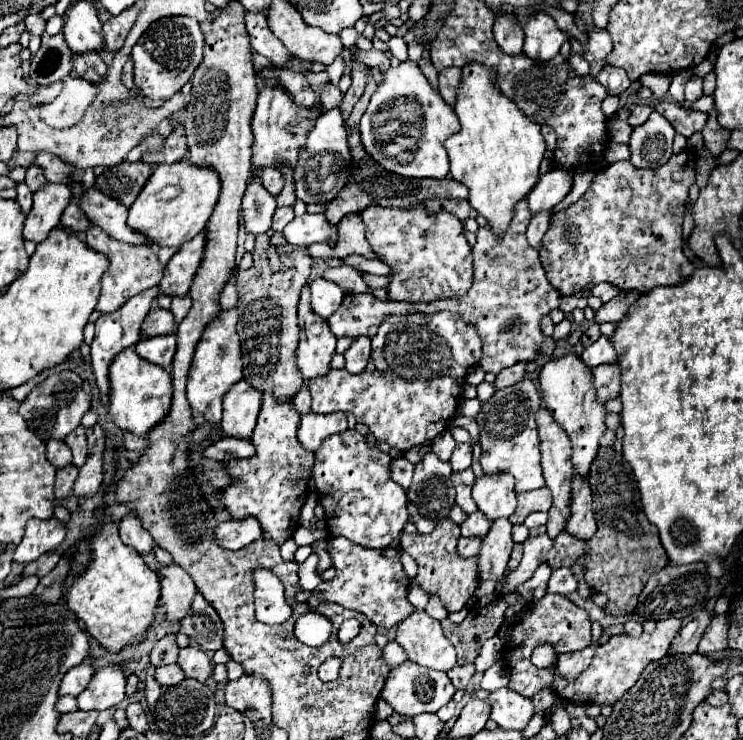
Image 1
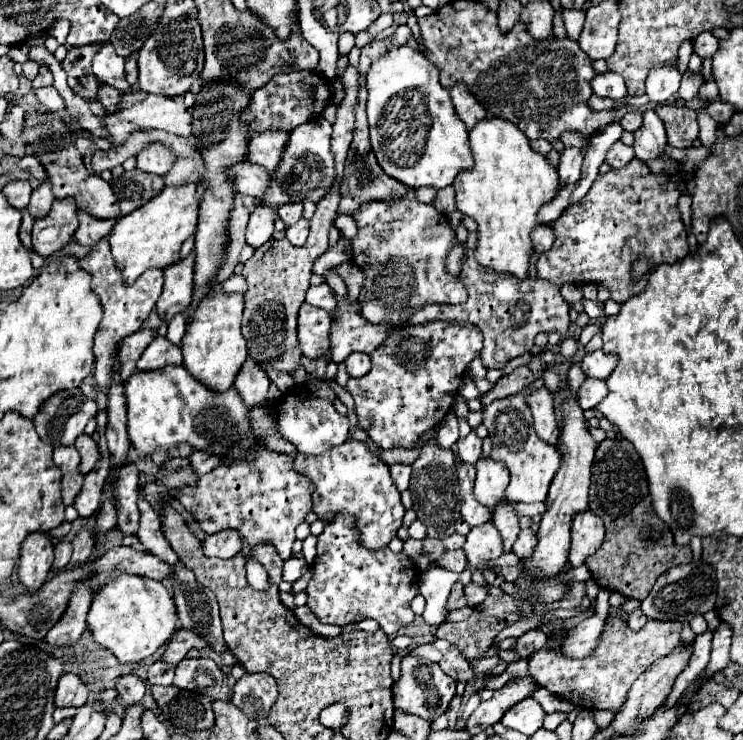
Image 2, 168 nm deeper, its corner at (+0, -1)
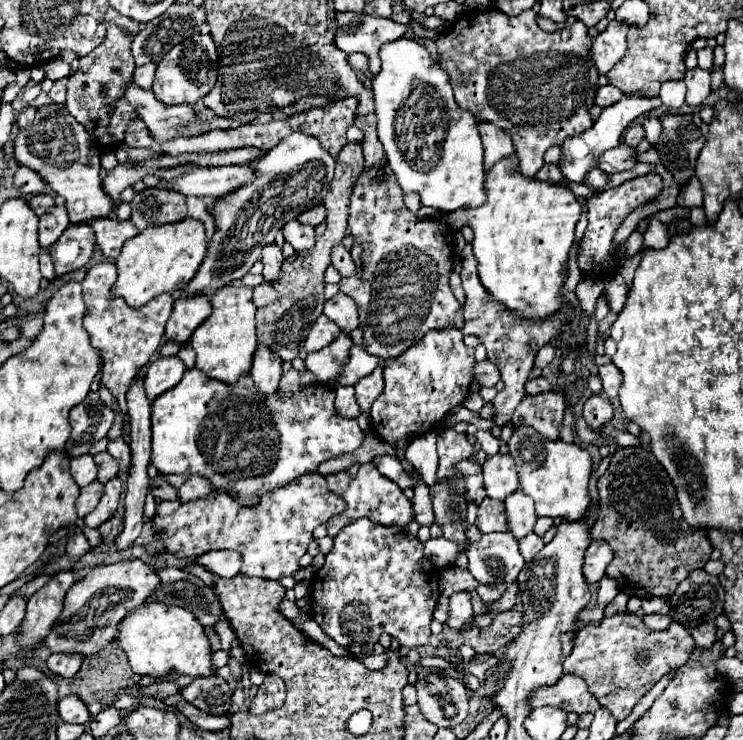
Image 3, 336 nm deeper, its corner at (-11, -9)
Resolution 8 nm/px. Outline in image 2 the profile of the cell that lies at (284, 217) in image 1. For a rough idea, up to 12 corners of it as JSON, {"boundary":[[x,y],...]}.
{"boundary":[[301,203],[279,207],[281,221],[289,227],[301,219]]}

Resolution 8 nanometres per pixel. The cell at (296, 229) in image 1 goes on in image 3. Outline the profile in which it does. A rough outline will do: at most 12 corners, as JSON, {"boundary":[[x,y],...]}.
{"boundary":[[288,221],[282,231],[294,251],[316,243],[314,227]]}

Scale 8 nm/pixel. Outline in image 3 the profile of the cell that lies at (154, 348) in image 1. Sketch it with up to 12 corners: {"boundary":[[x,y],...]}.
{"boundary":[[178,357],[154,361],[144,377],[150,401],[176,387],[186,367]]}

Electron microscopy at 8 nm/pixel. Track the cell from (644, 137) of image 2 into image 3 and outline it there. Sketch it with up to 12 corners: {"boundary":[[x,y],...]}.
{"boundary":[[656,117],[642,123],[646,139],[656,145],[662,135],[662,125]]}

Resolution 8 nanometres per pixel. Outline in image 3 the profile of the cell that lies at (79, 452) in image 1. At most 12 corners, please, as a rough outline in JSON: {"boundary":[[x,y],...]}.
{"boundary":[[108,451],[94,455],[98,481],[118,475],[118,463]]}

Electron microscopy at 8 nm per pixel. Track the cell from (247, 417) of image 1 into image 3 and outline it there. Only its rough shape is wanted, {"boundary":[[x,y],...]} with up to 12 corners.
{"boundary":[[260,343],[250,375],[260,393],[272,395],[282,359]]}

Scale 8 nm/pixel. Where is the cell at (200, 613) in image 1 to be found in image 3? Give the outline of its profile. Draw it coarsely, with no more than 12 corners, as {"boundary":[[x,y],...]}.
{"boundary":[[162,567],[146,601],[182,605],[214,627],[222,605],[204,581]]}

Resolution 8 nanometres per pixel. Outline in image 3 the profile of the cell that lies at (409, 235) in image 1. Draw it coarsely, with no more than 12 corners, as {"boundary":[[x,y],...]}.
{"boundary":[[388,165],[350,197],[362,347],[402,355],[462,329],[452,235],[420,221]]}

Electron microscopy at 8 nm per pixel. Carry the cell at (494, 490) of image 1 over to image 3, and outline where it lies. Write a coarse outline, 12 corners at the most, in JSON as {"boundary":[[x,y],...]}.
{"boundary":[[508,453],[488,457],[484,487],[502,501],[518,489],[516,465]]}

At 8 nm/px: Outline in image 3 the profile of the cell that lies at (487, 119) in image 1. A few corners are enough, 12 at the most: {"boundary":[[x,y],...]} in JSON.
{"boundary":[[502,159],[474,231],[478,277],[504,309],[564,305],[582,205]]}

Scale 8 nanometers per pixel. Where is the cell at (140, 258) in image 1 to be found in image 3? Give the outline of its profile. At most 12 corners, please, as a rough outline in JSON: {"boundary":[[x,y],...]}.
{"boundary":[[116,265],[88,269],[84,329],[118,399],[160,347],[174,299],[108,301]]}

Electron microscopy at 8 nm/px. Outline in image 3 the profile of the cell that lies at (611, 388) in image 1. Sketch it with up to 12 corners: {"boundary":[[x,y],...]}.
{"boundary":[[592,395],[582,409],[590,429],[612,419],[612,403]]}

